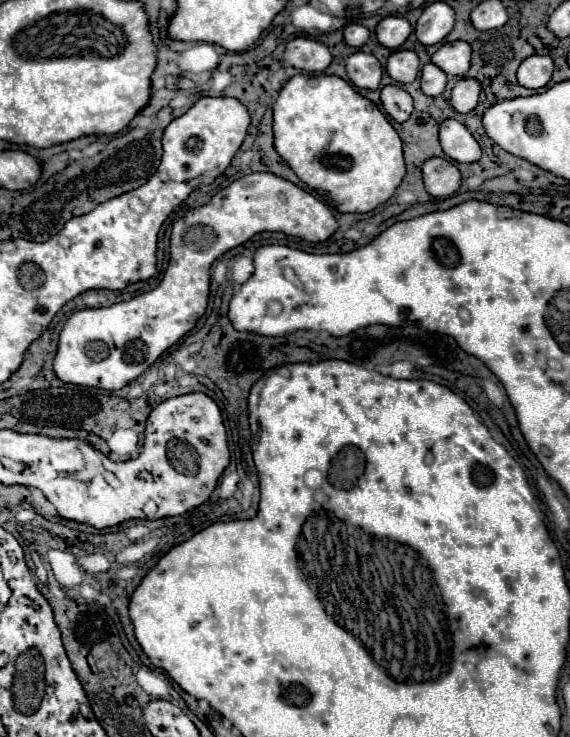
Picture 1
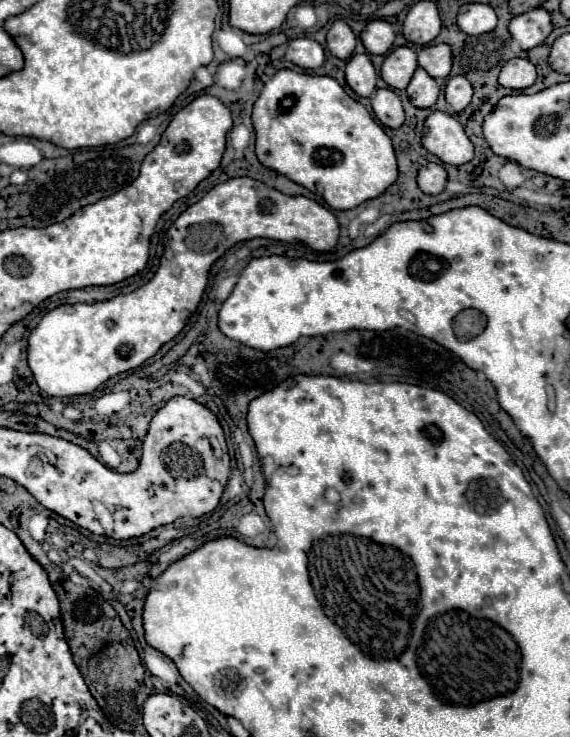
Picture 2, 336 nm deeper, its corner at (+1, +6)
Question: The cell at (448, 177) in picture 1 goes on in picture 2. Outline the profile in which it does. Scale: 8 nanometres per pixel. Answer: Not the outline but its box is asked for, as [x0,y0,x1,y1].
[418,164,446,194]

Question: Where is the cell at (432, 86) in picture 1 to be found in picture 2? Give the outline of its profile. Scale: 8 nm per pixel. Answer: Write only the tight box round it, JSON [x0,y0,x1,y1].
[406,68,440,108]

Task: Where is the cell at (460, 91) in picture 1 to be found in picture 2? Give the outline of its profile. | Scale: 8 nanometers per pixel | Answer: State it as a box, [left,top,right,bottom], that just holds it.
[444,76,472,112]

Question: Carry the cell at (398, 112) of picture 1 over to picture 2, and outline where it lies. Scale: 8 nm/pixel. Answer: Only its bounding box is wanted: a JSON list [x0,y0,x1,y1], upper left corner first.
[370,88,404,128]

